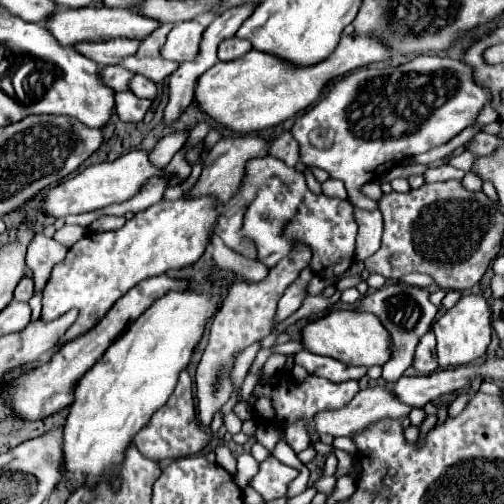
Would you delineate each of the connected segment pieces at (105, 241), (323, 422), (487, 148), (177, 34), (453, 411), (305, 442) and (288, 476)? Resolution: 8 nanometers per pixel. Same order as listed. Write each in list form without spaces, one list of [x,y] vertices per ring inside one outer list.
[[[212,197],[160,201],[136,213],[122,229],[90,233],[74,243],[64,261],[54,265],[52,277],[42,293],[42,321],[52,321],[70,309],[78,309],[78,319],[62,335],[58,347],[88,333],[140,281],[196,263],[210,243],[208,233],[216,225],[218,215],[220,209]]]
[[[366,387],[362,391],[358,391],[358,395],[342,409],[338,411],[324,411],[324,413],[318,413],[316,419],[314,419],[314,427],[320,435],[324,433],[330,433],[334,437],[338,435],[356,435],[358,431],[366,431],[370,425],[382,421],[382,419],[406,419],[410,415],[412,407],[398,401],[396,395],[392,395],[390,387]]]
[[[480,131],[468,141],[468,151],[472,151],[474,155],[488,155],[500,145],[502,145],[502,141],[496,135],[488,135],[488,133]]]
[[[198,21],[174,25],[174,29],[168,33],[168,41],[162,45],[162,57],[178,63],[194,61],[194,57],[200,51],[202,31],[204,27]]]
[[[468,390],[461,393],[448,407],[448,415],[451,417],[455,417],[459,415],[463,409],[466,407],[468,401],[470,399],[470,395]]]
[[[302,421],[286,427],[286,443],[294,449],[294,453],[300,453],[310,445],[310,437],[308,437]]]
[[[270,457],[264,463],[260,463],[260,469],[252,479],[252,487],[268,503],[272,499],[286,497],[288,483],[292,483],[298,477],[298,473],[298,469],[280,463],[276,457]]]

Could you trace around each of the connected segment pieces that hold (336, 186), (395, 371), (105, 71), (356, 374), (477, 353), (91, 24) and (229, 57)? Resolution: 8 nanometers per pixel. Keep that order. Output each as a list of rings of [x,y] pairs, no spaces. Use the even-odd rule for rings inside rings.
[[[329,178],[321,184],[322,193],[329,197],[336,197],[339,199],[347,199],[348,194],[344,183],[340,180]]]
[[[396,283],[396,285],[384,285],[376,293],[366,295],[360,301],[360,309],[366,311],[366,313],[374,313],[382,321],[382,325],[390,331],[390,335],[392,335],[394,353],[392,353],[392,359],[384,365],[384,371],[382,371],[381,375],[386,383],[396,383],[402,377],[402,373],[412,365],[414,349],[416,349],[420,337],[430,329],[430,325],[432,325],[432,321],[436,317],[438,307],[434,307],[430,303],[428,295],[430,293],[426,289],[414,287],[414,285]]]
[[[116,65],[116,67],[102,67],[100,69],[100,79],[102,83],[112,89],[114,93],[118,91],[128,91],[128,81],[134,77],[132,71]]]
[[[310,351],[296,353],[294,361],[298,365],[302,365],[310,375],[318,375],[318,377],[324,377],[324,379],[334,381],[334,383],[344,383],[344,381],[350,381],[350,379],[360,381],[368,371],[366,367],[346,365],[342,361],[322,357],[322,355],[316,355],[316,353],[310,353]]]
[[[464,295],[460,303],[452,309],[448,309],[432,327],[436,333],[438,345],[436,345],[436,355],[440,369],[446,367],[458,367],[466,365],[478,357],[482,357],[490,345],[492,337],[492,327],[490,327],[490,307],[482,295]],[[454,363],[454,365],[450,365]]]
[[[84,7],[84,9],[58,9],[46,27],[52,31],[52,35],[62,43],[62,45],[76,45],[80,41],[110,41],[118,37],[126,39],[138,39],[144,41],[152,31],[156,31],[160,25],[136,11],[130,9],[110,9],[110,7]]]
[[[230,37],[224,39],[218,47],[218,59],[220,61],[234,61],[242,55],[246,55],[252,49],[252,43],[246,39],[238,39],[238,37]]]

